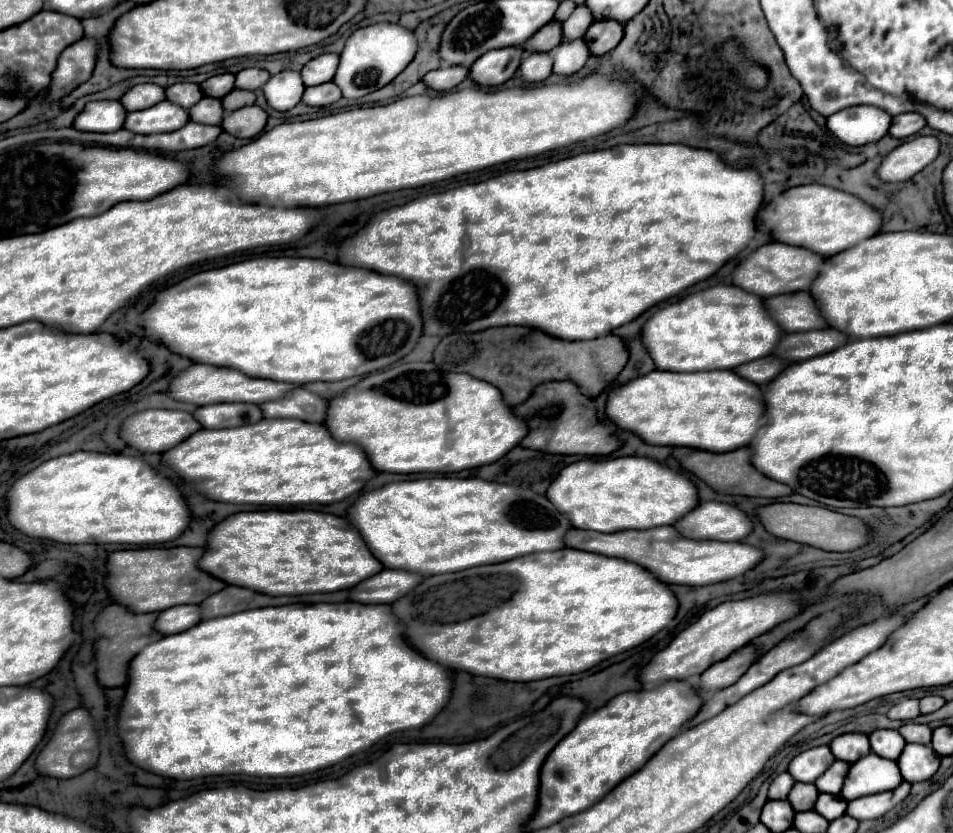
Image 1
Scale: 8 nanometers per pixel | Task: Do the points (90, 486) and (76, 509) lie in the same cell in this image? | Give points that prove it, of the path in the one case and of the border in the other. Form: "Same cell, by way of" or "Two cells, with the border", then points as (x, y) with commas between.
Same cell, by way of (85, 497)

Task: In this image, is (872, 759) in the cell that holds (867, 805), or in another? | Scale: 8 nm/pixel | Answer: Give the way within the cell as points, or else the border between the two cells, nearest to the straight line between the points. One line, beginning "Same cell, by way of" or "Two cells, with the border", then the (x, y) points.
Two cells, with the border (848, 802), (856, 798), (862, 798), (862, 796), (871, 796), (872, 794), (894, 790), (903, 780)

